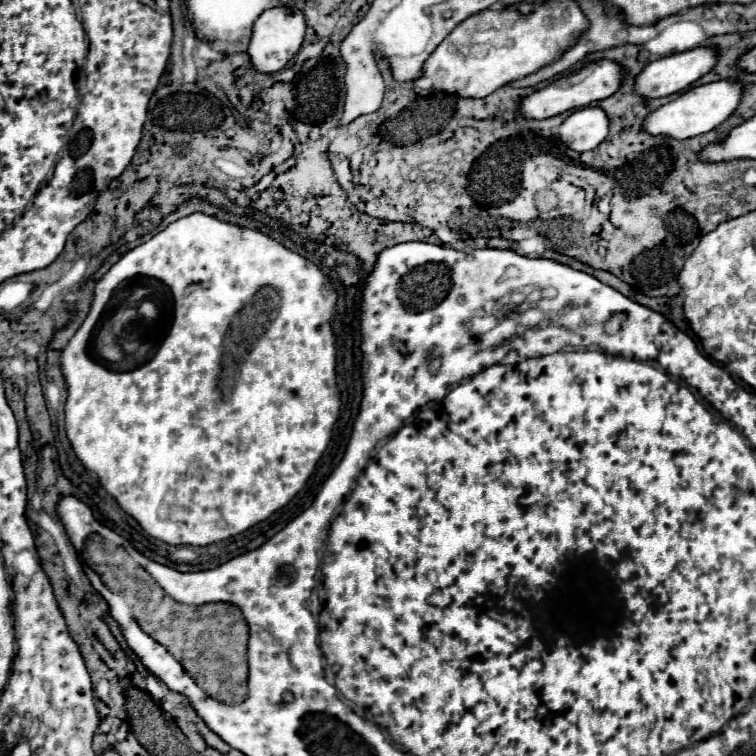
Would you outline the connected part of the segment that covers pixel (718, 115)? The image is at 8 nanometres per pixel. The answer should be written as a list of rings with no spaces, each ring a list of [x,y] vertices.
[[[724,80],[690,88],[684,94],[680,94],[676,100],[650,112],[642,122],[642,130],[650,136],[666,136],[674,140],[686,140],[686,138],[710,132],[736,110],[740,102],[740,94],[742,94],[740,82],[724,82]]]

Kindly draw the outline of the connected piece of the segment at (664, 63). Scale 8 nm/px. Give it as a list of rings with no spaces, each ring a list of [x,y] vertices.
[[[694,48],[688,52],[678,52],[678,54],[658,58],[654,62],[646,64],[642,68],[642,72],[634,78],[634,92],[644,98],[662,98],[662,96],[676,94],[676,92],[688,88],[690,84],[694,84],[706,72],[710,72],[714,64],[716,64],[716,52],[712,48]]]

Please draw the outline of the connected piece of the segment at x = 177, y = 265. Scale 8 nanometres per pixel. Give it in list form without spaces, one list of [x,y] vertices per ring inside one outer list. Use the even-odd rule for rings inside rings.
[[[190,214],[182,220],[172,222],[170,226],[166,226],[162,232],[158,232],[154,238],[150,238],[142,246],[126,252],[100,278],[100,282],[96,284],[94,302],[92,302],[92,310],[90,310],[88,318],[84,320],[80,330],[72,336],[72,340],[68,342],[68,346],[62,352],[62,372],[66,378],[66,386],[68,386],[66,436],[72,444],[78,460],[86,466],[86,470],[94,472],[100,478],[102,488],[110,496],[116,498],[116,502],[122,506],[124,512],[128,512],[150,536],[154,536],[166,544],[206,546],[206,544],[236,536],[236,534],[248,530],[250,526],[266,520],[272,512],[286,506],[302,490],[302,486],[314,472],[316,462],[320,460],[322,452],[326,450],[326,446],[330,442],[332,426],[340,412],[340,394],[336,388],[336,370],[334,370],[336,368],[336,356],[334,356],[336,348],[334,348],[334,336],[332,336],[332,328],[330,328],[330,316],[334,310],[334,302],[336,302],[334,288],[324,278],[324,274],[320,272],[320,268],[316,264],[312,264],[304,256],[298,256],[296,252],[290,252],[282,244],[276,244],[272,238],[268,238],[256,230],[246,230],[246,228],[240,228],[234,224],[226,224],[226,222],[220,222],[220,220],[216,220],[212,216],[204,216],[204,214]],[[134,276],[152,276],[152,278],[160,280],[162,286],[166,288],[166,300],[162,306],[162,346],[158,348],[158,352],[154,354],[152,360],[140,365],[136,370],[112,372],[106,366],[102,366],[100,362],[90,358],[88,342],[90,342],[92,330],[94,330],[104,306],[112,298],[114,290],[126,278],[134,278]],[[246,306],[250,306],[248,308],[250,318],[248,318],[248,326],[242,326],[238,320]],[[186,358],[188,358],[188,366],[162,366],[162,360],[164,360],[164,364],[166,362],[182,364],[182,362],[186,362]],[[170,490],[176,494],[176,504],[170,506],[168,518],[162,520],[158,514],[158,508],[162,506],[162,500],[164,500],[166,492],[170,492]]]

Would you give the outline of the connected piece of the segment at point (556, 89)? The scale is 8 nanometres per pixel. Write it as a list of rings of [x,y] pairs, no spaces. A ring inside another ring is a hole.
[[[610,60],[590,62],[590,64],[582,66],[576,72],[550,82],[546,88],[536,90],[530,96],[524,96],[520,100],[520,104],[518,104],[518,114],[522,118],[530,118],[530,120],[544,120],[544,118],[552,118],[556,114],[568,112],[568,110],[588,106],[588,104],[598,102],[598,100],[602,100],[606,96],[612,96],[620,86],[620,72],[622,72],[620,68],[622,66],[618,66],[616,62],[610,62]]]

